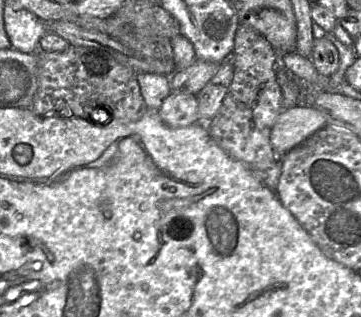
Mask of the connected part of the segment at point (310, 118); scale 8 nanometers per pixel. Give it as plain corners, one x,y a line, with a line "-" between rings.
312,106
284,109
271,129
270,143
276,151
287,154
326,125
325,115

